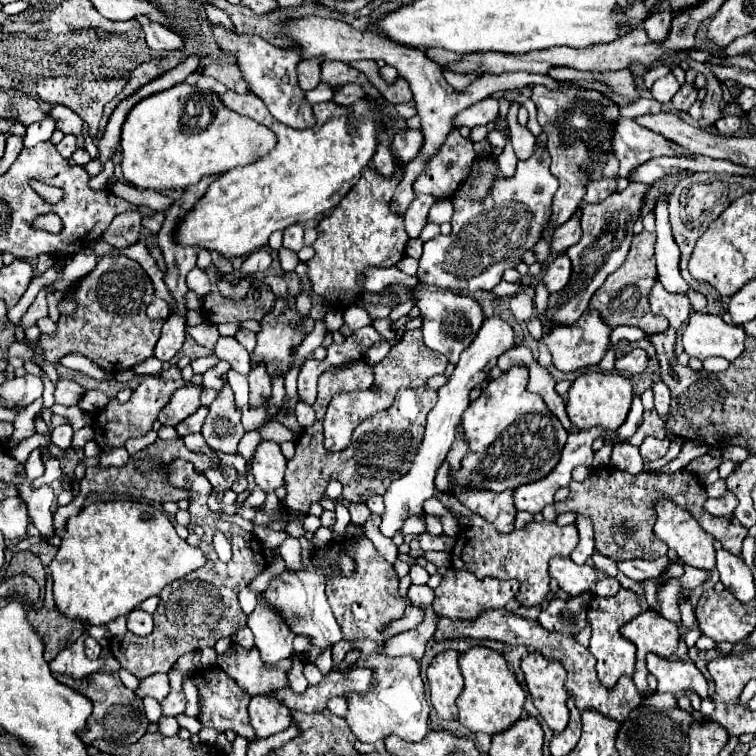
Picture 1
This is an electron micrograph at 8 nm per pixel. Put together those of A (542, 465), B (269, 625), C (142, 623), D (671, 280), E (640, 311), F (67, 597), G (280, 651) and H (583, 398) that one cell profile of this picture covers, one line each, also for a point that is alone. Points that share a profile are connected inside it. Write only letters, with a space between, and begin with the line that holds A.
A
B G
C
D
E
F
H

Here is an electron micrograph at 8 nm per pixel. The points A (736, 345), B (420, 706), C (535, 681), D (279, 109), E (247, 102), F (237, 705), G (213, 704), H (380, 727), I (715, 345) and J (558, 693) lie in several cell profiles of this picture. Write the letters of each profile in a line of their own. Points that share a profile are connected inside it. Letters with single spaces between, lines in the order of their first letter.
A I
B H
C J
D
E
F G

